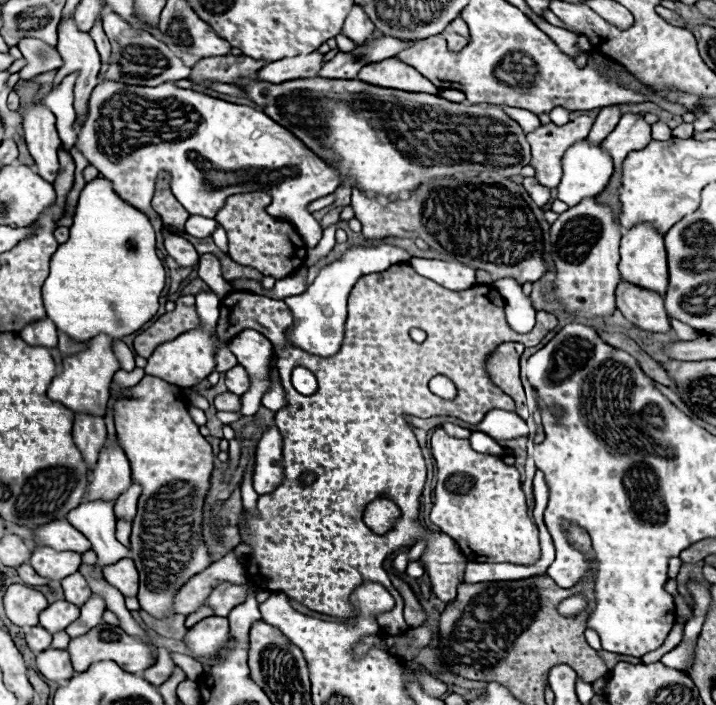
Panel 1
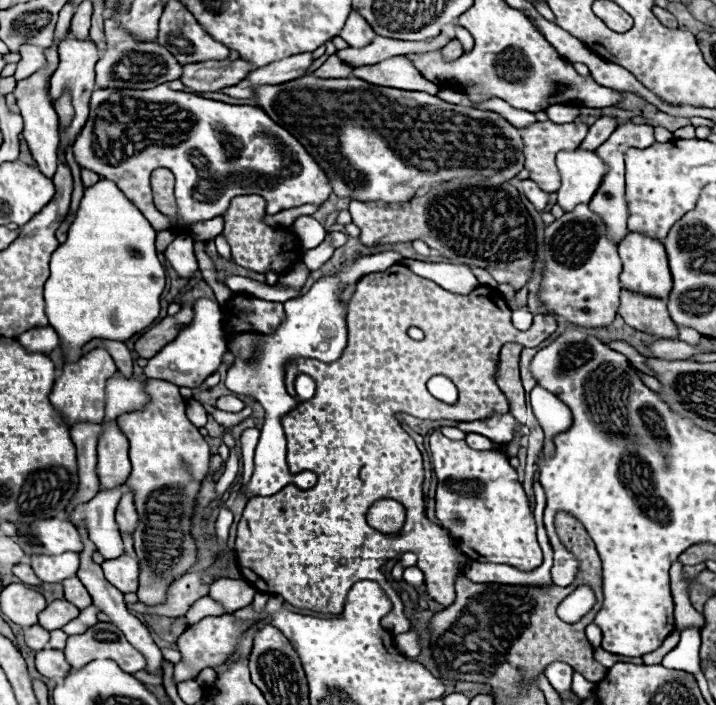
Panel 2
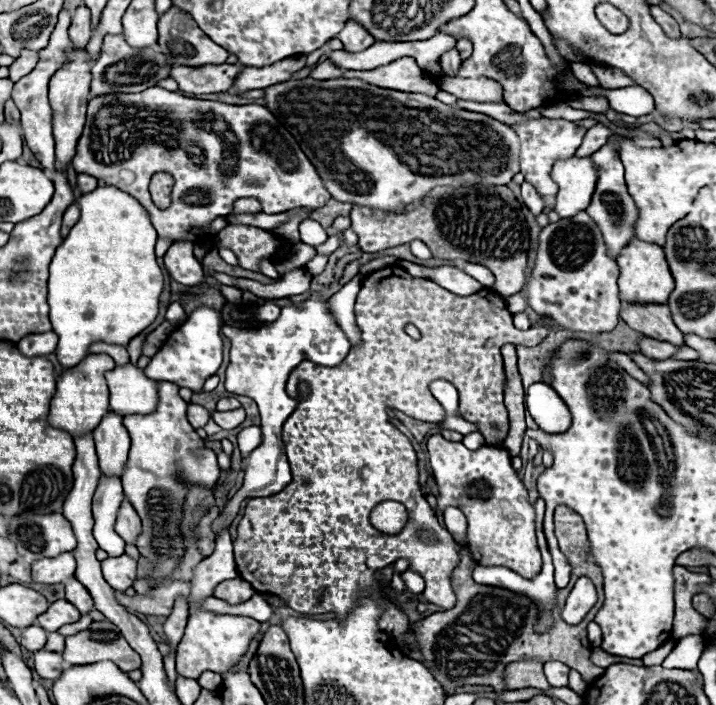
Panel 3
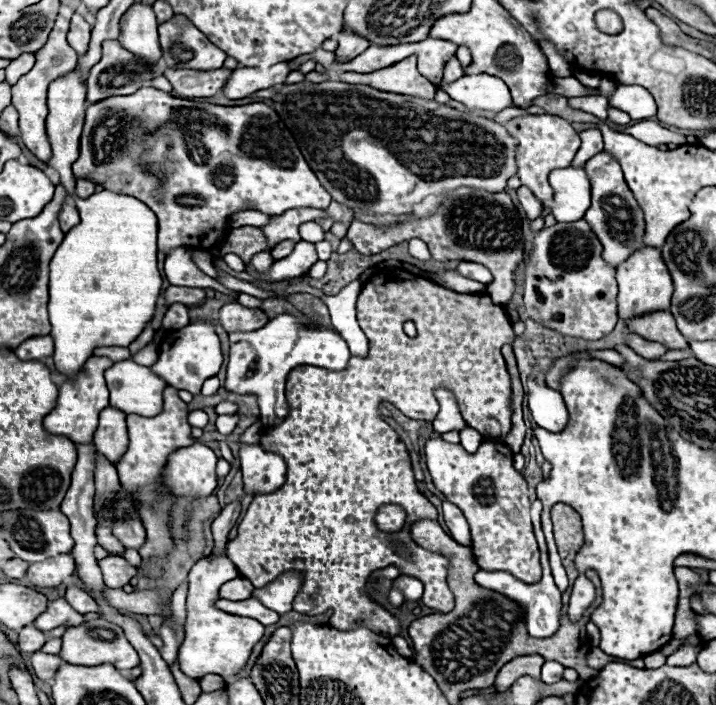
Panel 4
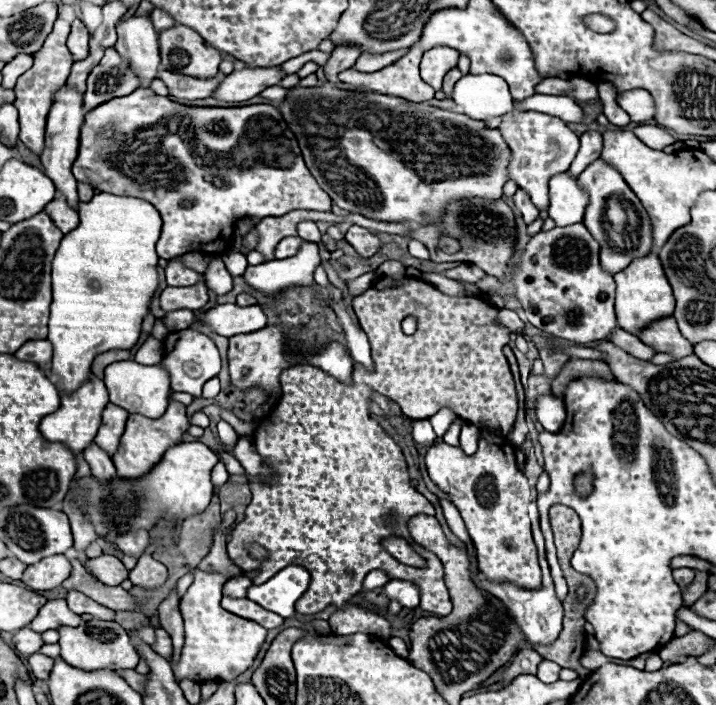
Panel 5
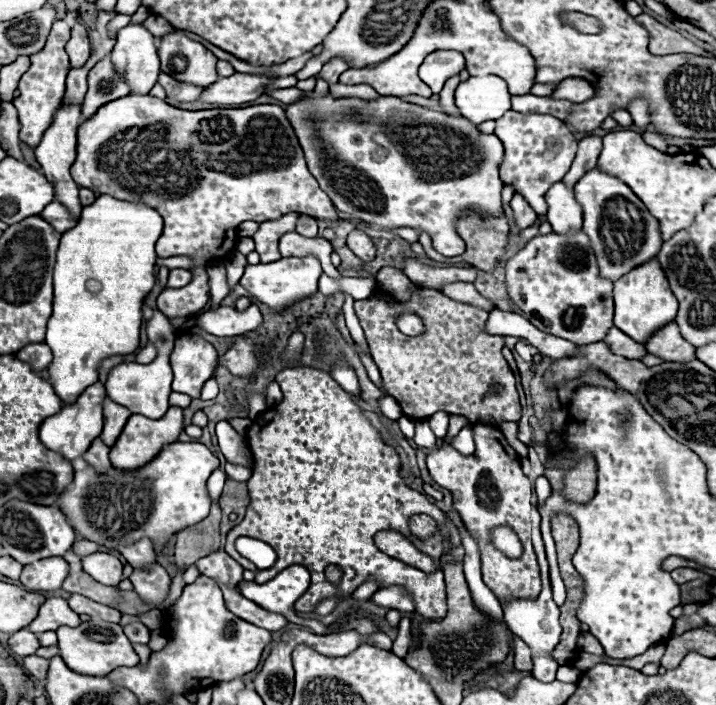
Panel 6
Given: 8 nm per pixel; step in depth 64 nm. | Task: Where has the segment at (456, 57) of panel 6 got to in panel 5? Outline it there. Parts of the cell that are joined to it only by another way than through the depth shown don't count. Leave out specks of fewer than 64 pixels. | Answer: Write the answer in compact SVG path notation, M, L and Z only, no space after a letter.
M436 46L424 52L420 62L420 76L428 82L434 90L442 88L444 74L458 64L458 52L448 46Z

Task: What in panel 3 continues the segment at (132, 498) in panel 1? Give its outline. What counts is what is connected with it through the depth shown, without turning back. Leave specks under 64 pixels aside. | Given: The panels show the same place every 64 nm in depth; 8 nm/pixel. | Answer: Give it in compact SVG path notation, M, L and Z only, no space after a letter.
M124 500L120 506L118 518L116 518L116 532L126 542L136 542L136 536L140 534L140 518L128 500Z

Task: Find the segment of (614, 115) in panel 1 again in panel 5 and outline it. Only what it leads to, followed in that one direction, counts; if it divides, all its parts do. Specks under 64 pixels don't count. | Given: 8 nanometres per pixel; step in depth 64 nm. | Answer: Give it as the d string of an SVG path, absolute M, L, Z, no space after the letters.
M592 130L584 132L580 136L580 150L578 150L578 154L576 154L568 172L570 174L580 174L588 164L592 164L600 156L600 152L602 152L602 134L592 132Z

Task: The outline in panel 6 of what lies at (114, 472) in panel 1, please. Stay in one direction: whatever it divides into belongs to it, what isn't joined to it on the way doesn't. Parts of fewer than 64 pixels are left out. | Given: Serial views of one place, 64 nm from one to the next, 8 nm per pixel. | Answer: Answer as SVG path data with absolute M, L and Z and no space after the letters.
M106 398L104 400L104 430L100 434L102 436L100 440L106 446L112 446L118 440L120 432L124 430L124 424L128 422L128 418L130 418L128 408L124 408L124 406L112 402L110 398Z

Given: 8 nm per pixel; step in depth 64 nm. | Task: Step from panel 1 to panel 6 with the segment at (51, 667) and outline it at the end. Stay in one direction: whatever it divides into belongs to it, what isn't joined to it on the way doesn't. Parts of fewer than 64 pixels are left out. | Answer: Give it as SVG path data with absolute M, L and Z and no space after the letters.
M36 654L28 656L22 660L22 666L26 668L28 676L34 680L44 680L46 678L46 670L48 670L48 658L40 658Z

